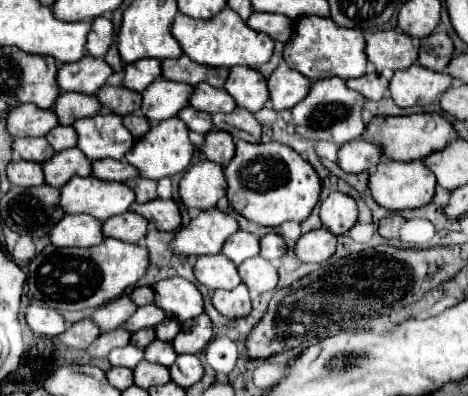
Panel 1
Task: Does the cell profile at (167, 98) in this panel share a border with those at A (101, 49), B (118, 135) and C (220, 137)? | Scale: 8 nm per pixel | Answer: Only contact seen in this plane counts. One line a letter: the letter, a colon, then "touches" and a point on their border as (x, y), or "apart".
A: apart
B: apart
C: apart

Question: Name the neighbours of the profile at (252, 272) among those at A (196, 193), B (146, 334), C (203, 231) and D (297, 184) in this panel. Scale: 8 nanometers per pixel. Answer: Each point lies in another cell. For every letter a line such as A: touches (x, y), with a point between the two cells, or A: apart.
A: apart
B: apart
C: apart
D: apart

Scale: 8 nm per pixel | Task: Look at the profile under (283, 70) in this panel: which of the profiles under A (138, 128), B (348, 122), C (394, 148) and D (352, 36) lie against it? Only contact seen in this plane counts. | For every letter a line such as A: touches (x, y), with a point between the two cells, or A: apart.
A: apart
B: touches (305, 97)
C: apart
D: touches (298, 71)

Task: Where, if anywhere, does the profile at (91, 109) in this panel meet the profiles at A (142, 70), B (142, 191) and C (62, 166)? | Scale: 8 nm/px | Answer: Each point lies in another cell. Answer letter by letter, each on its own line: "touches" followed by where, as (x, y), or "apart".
A: apart
B: apart
C: apart

